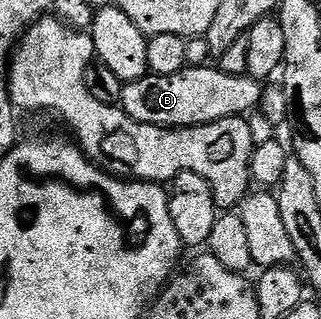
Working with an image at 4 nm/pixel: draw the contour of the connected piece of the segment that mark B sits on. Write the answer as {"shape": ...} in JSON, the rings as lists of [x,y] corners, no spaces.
{"shape":[[[216,66],[183,68],[176,74],[143,76],[125,83],[120,106],[135,121],[160,127],[192,127],[222,118],[247,115],[263,96],[261,81],[248,74],[224,72]]]}

